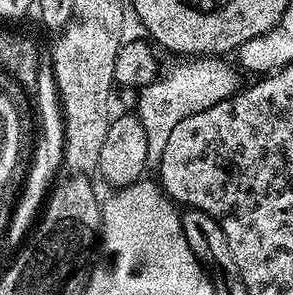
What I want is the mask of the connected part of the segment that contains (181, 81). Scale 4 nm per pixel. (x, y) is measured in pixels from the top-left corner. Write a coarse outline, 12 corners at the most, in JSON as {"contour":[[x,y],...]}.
{"contour":[[217,57],[182,62],[139,89],[135,115],[157,169],[184,118],[241,89]]}

